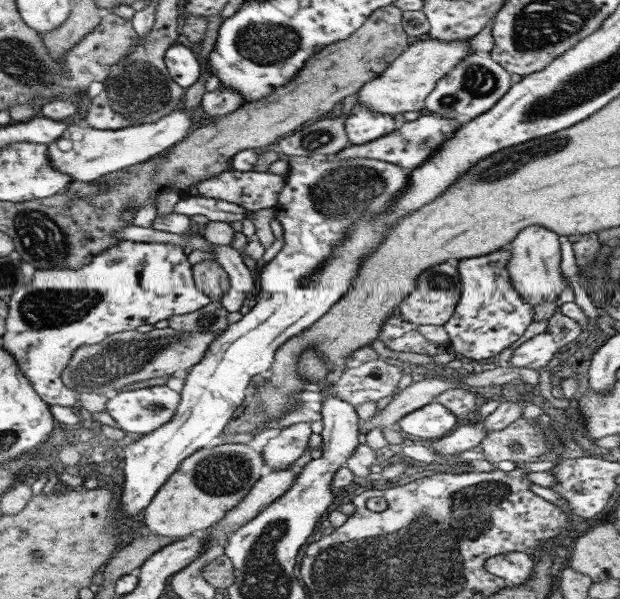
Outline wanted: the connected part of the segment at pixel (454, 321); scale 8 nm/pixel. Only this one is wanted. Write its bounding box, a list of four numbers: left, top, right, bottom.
[443,248,534,361]

